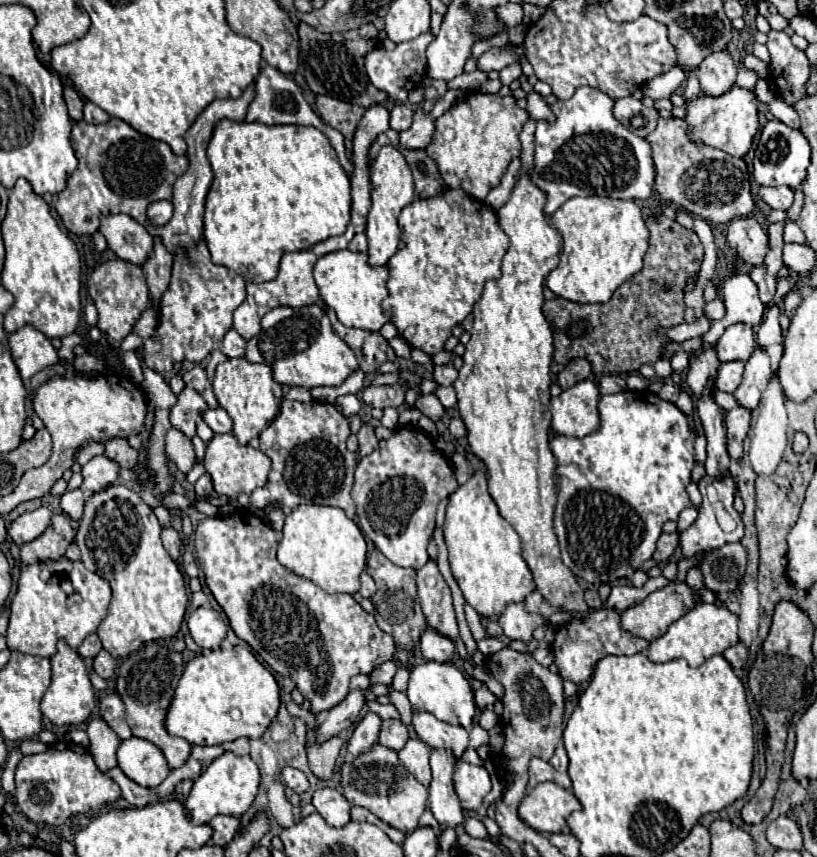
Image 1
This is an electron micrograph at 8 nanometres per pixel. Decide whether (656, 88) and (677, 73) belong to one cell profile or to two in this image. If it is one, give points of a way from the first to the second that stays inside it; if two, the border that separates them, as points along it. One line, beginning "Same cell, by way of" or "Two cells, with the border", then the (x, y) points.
Same cell, by way of (667, 83)

